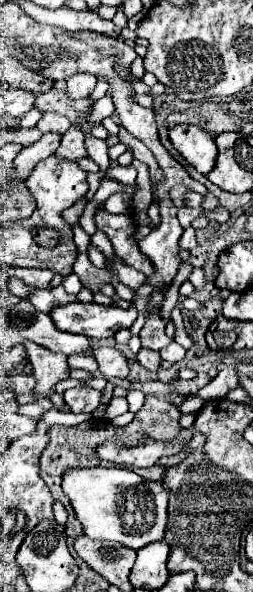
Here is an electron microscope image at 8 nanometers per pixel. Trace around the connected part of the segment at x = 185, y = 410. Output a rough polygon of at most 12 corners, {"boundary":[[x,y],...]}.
{"boundary":[[190,395],[180,407],[182,414],[195,414],[204,401],[197,395]]}

